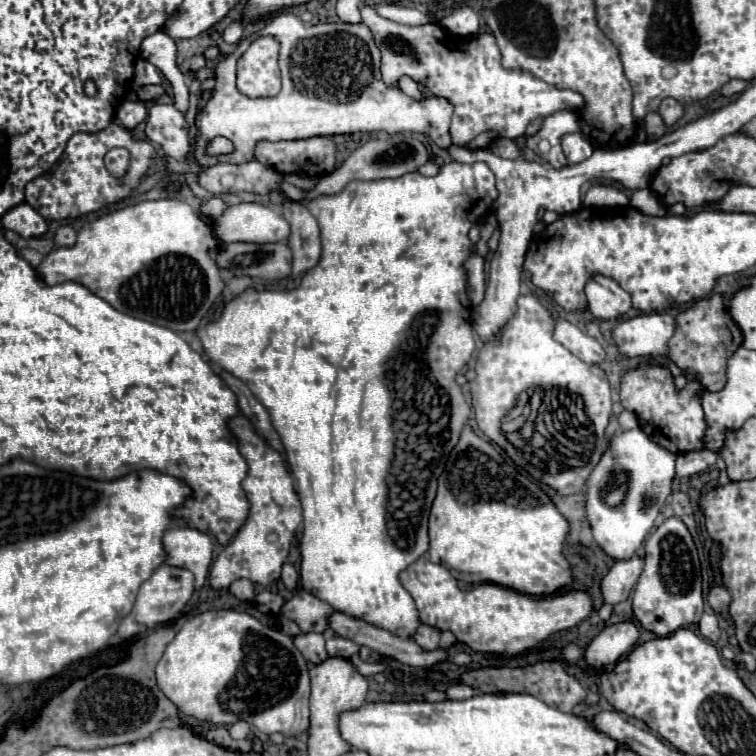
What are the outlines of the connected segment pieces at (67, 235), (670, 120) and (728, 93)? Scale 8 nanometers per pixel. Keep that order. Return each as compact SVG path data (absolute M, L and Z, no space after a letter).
M62 225L62 227L56 231L56 235L54 235L54 243L56 243L58 247L70 247L70 245L74 245L74 243L76 243L76 231L74 231L74 227Z
M664 99L662 103L660 103L660 109L658 109L658 113L660 113L660 117L664 119L664 123L666 123L666 127L670 127L670 125L674 125L682 115L684 115L684 109L682 109L682 105L676 101L676 99Z
M734 79L734 81L726 83L726 85L720 89L720 95L722 95L722 97L732 97L732 95L738 95L738 93L742 93L746 87L748 87L748 83L746 83L746 81Z

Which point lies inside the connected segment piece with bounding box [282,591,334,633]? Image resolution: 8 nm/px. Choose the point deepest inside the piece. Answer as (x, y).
(307, 610)

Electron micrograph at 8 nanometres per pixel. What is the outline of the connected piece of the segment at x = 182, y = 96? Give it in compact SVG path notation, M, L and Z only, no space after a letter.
M158 31L146 37L140 45L140 57L158 67L164 77L172 83L174 89L174 105L180 113L188 111L188 87L184 83L184 75L176 67L176 43L164 31Z

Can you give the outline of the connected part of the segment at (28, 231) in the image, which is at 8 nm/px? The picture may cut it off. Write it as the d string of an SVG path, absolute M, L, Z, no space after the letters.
M20 203L4 213L2 217L4 229L12 229L22 237L40 237L46 233L46 221L28 205Z

